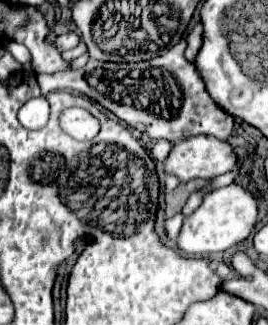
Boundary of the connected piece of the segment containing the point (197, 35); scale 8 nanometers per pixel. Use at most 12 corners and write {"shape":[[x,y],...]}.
{"shape":[[197,23],[187,37],[187,55],[195,61],[203,45],[203,27]]}

